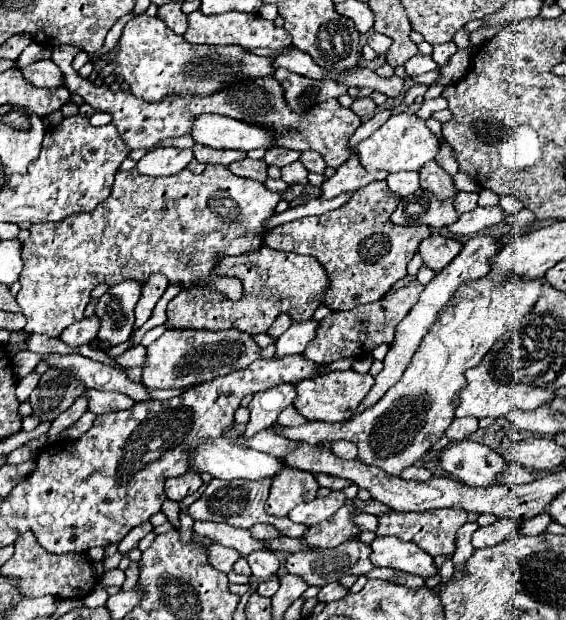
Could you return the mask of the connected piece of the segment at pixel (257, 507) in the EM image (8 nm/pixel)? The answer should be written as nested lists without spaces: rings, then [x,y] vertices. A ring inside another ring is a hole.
[[[270,478],[262,480],[260,486],[234,486],[234,480],[212,480],[206,490],[200,494],[200,498],[190,504],[184,512],[192,520],[210,520],[210,522],[226,522],[234,528],[252,528],[258,522],[266,522],[276,526],[284,536],[290,538],[302,538],[308,532],[308,526],[304,524],[294,524],[290,518],[274,518],[264,512],[264,502],[268,498],[270,490]],[[242,500],[242,502],[240,502]]]

